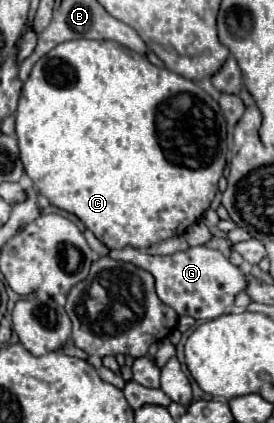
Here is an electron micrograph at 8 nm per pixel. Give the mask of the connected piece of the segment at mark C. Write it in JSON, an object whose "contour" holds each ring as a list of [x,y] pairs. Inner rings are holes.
{"contour":[[[68,40],[58,46],[54,46],[46,56],[42,56],[28,80],[24,82],[20,100],[18,100],[18,110],[16,110],[16,136],[20,142],[20,160],[24,164],[26,174],[32,178],[32,182],[40,188],[40,192],[54,204],[56,208],[62,208],[82,220],[82,224],[94,232],[94,236],[112,248],[126,248],[134,246],[138,250],[146,250],[156,242],[168,240],[172,236],[184,234],[184,230],[198,222],[202,214],[210,208],[210,202],[218,190],[218,180],[226,168],[226,120],[224,114],[218,106],[218,102],[208,96],[198,84],[192,80],[182,78],[176,72],[170,72],[166,68],[158,68],[150,64],[142,54],[136,54],[128,48],[124,48],[118,42],[112,40]]]}

